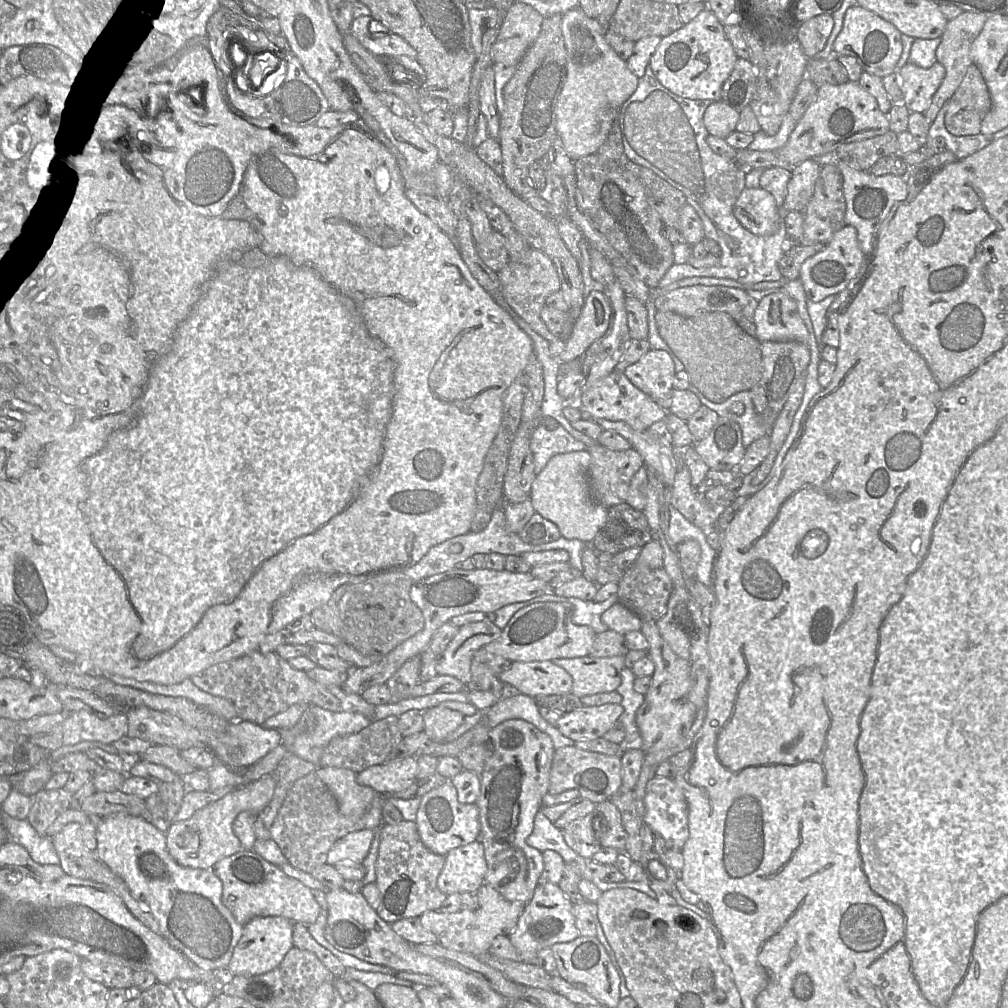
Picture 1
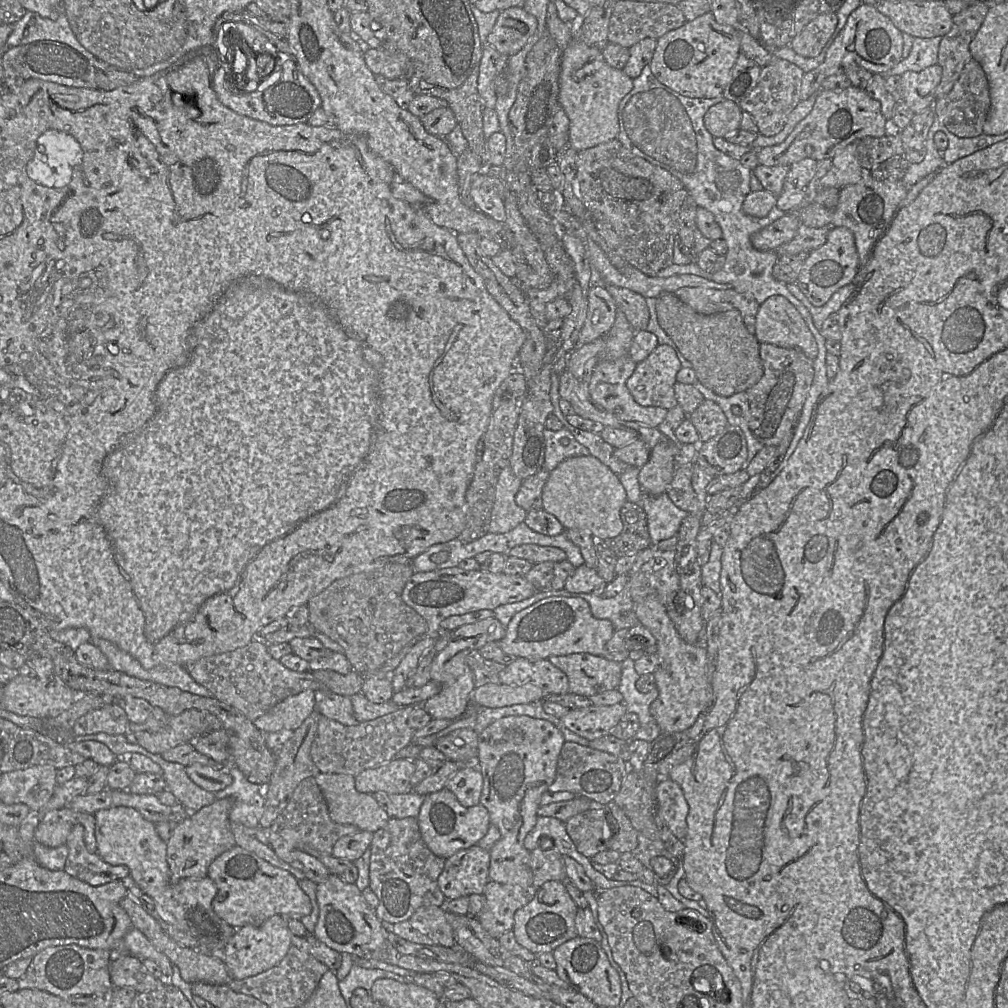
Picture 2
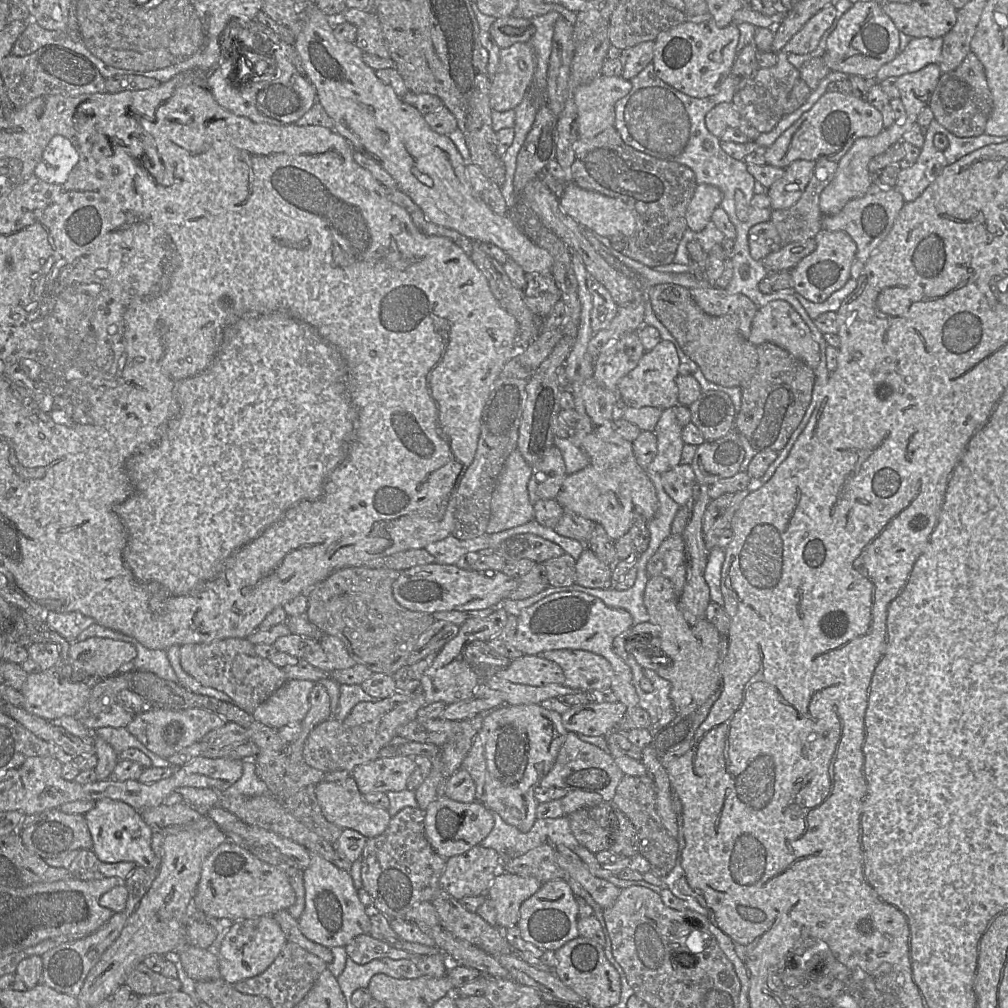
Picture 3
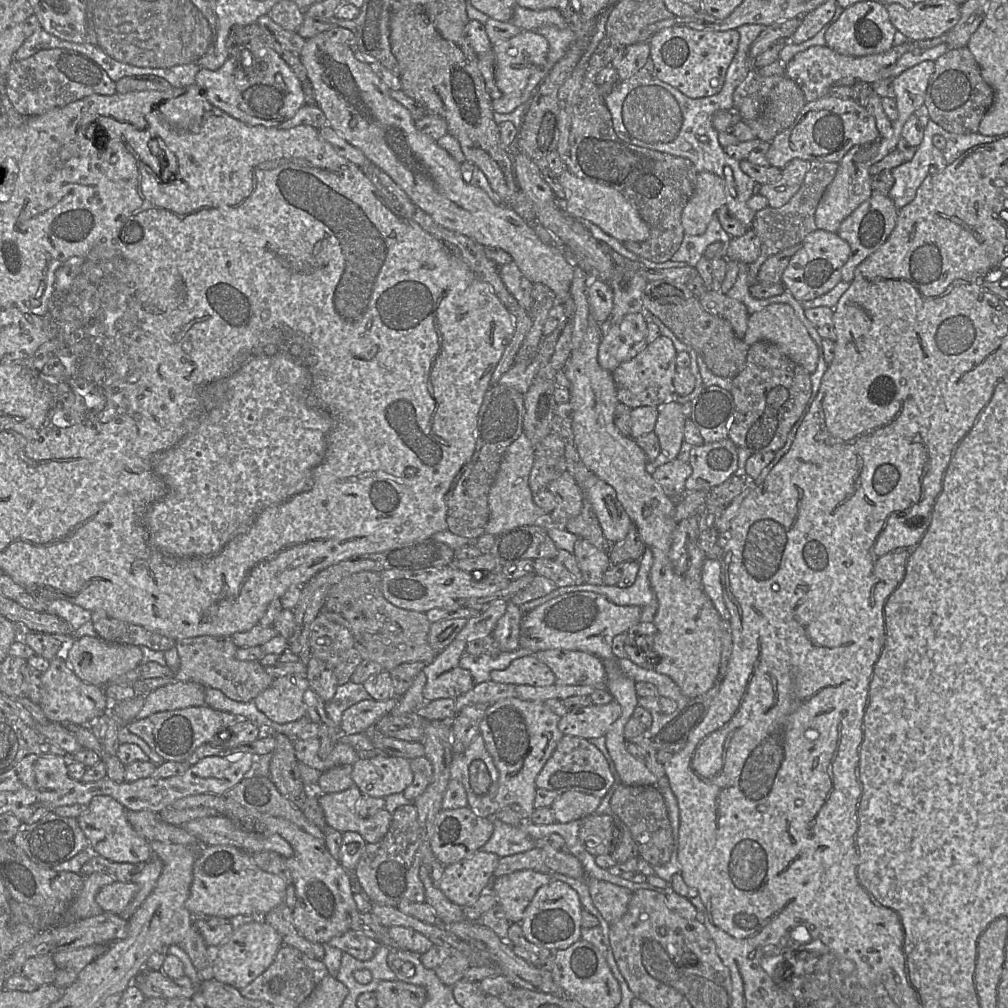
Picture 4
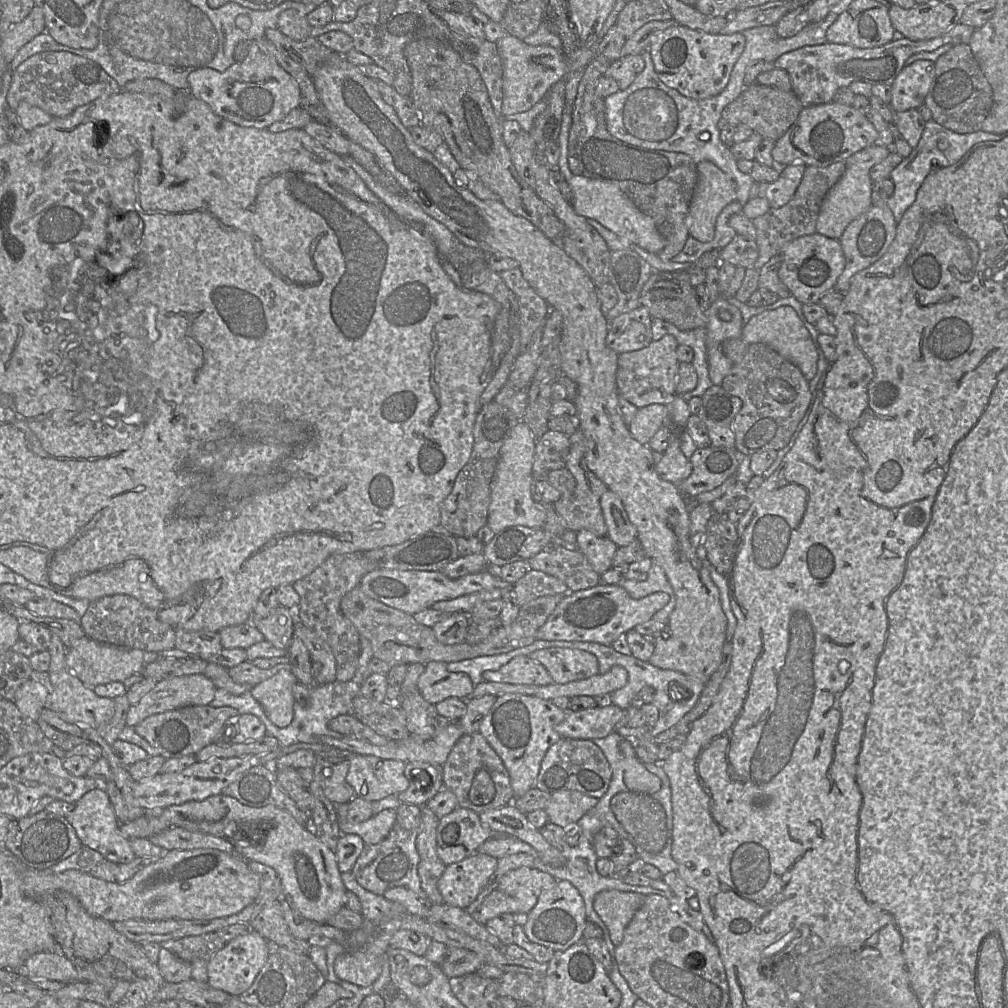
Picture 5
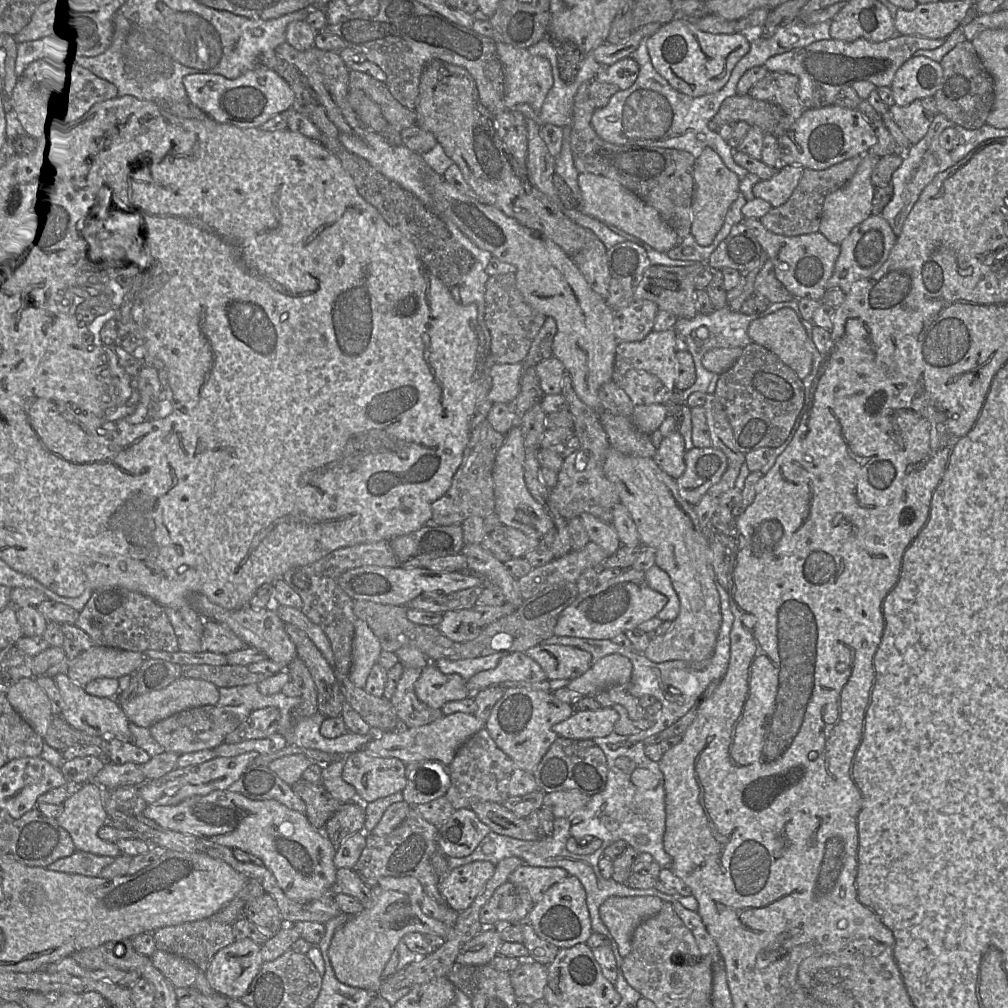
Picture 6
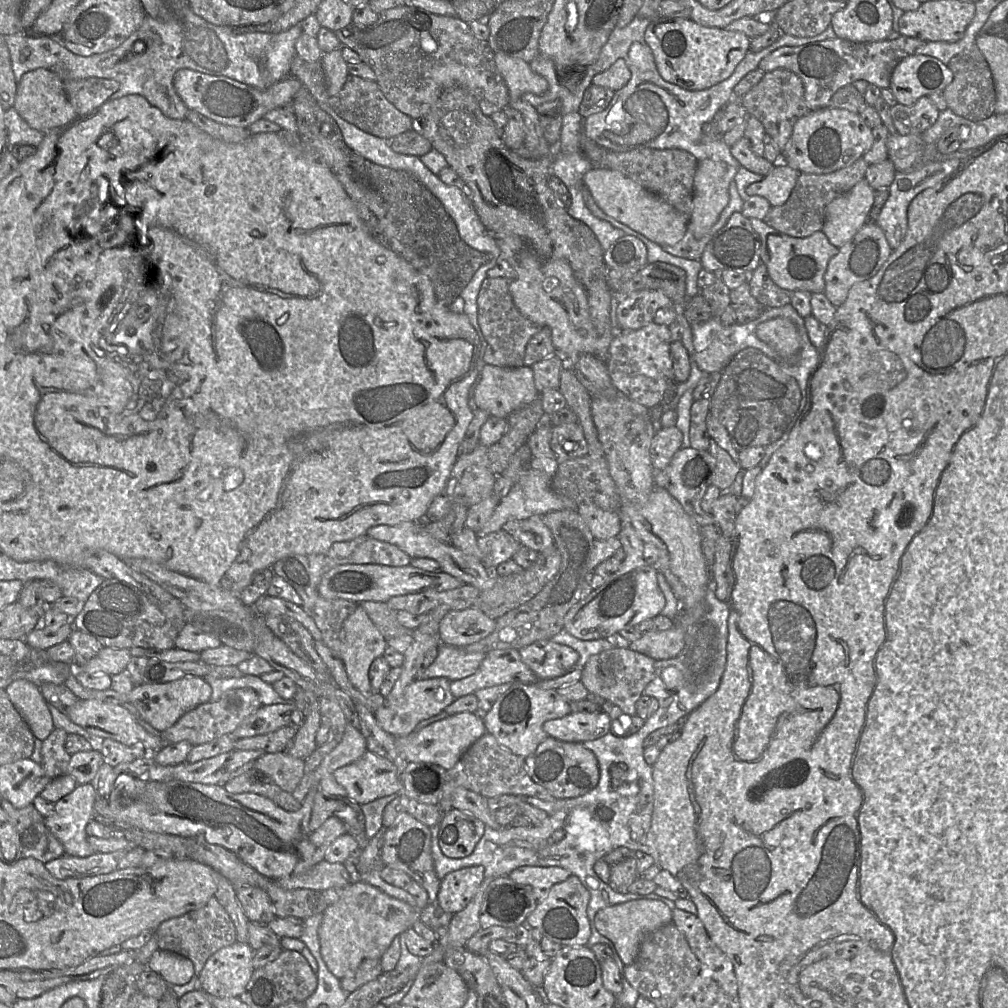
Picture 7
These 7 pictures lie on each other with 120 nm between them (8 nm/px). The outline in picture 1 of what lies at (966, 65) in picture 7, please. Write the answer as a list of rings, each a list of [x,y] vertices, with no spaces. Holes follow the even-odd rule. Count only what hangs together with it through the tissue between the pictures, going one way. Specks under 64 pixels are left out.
[[[971,64],[959,87],[948,100],[946,130],[954,136],[981,133],[981,123],[992,107],[992,100],[980,70]]]

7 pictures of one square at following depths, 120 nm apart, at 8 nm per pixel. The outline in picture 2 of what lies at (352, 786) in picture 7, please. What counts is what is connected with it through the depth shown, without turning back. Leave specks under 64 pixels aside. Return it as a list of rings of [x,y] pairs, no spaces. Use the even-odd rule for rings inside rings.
[[[394,758],[379,766],[363,770],[355,778],[359,792],[374,794],[404,794],[412,790],[411,777],[416,769],[415,760]]]

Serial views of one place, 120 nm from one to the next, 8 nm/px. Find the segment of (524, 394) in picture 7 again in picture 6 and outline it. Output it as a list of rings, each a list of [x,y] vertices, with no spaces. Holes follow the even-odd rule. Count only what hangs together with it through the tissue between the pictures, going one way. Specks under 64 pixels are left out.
[[[524,363],[494,364],[490,369],[492,380],[487,399],[491,403],[511,403],[519,394],[520,378],[525,369]]]

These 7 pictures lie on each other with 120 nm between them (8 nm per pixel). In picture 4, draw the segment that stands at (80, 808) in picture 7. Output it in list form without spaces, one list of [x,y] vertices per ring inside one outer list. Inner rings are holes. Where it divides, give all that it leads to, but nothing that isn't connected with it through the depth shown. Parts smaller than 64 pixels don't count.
[[[109,795],[93,797],[77,821],[94,854],[112,862],[131,864],[146,863],[152,858],[149,841],[136,833],[127,820],[126,808]]]

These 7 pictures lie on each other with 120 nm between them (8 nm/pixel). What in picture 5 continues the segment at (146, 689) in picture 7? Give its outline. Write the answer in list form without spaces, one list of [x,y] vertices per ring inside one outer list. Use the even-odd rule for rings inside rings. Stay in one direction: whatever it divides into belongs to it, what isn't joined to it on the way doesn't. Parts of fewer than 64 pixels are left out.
[[[192,674],[160,680],[139,703],[131,705],[126,725],[134,727],[151,715],[179,708],[208,705],[215,697],[216,686],[204,674]]]

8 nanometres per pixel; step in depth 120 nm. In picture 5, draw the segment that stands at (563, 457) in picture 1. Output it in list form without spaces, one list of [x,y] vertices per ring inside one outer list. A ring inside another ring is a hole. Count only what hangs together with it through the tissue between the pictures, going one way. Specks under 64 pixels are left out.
[[[607,489],[600,498],[600,506],[607,526],[607,536],[618,547],[627,546],[637,538],[619,497]]]

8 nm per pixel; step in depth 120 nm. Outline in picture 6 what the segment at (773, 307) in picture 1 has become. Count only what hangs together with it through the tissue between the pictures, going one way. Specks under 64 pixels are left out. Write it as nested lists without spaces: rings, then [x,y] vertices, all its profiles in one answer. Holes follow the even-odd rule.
[[[782,308],[752,321],[748,327],[752,343],[775,353],[803,380],[812,369],[812,353],[807,347],[807,332],[791,308]]]

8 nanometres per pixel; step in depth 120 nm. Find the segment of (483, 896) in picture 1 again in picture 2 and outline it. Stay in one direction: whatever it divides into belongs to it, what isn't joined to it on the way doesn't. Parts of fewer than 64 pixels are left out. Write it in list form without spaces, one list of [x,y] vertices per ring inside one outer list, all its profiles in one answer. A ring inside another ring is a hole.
[[[495,881],[486,884],[483,894],[485,905],[476,918],[487,933],[496,939],[513,930],[516,911],[532,899],[532,890]],[[439,906],[419,907],[408,919],[411,926],[437,940],[444,947],[456,946],[452,926],[446,919],[446,911]]]

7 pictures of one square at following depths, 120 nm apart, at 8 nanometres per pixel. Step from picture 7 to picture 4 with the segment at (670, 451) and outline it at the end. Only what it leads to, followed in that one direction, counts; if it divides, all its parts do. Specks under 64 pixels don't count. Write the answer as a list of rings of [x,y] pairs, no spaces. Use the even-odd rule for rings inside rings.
[[[676,458],[655,468],[652,476],[671,499],[679,499],[687,492],[685,483],[691,473],[692,467],[689,462]]]

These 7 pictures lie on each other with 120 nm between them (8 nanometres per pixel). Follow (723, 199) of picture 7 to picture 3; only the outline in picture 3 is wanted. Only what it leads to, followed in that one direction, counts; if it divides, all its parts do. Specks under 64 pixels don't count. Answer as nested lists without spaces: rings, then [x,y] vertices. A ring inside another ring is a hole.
[[[699,184],[688,204],[686,211],[687,228],[694,231],[702,231],[717,207],[720,207],[723,194],[713,185]]]

